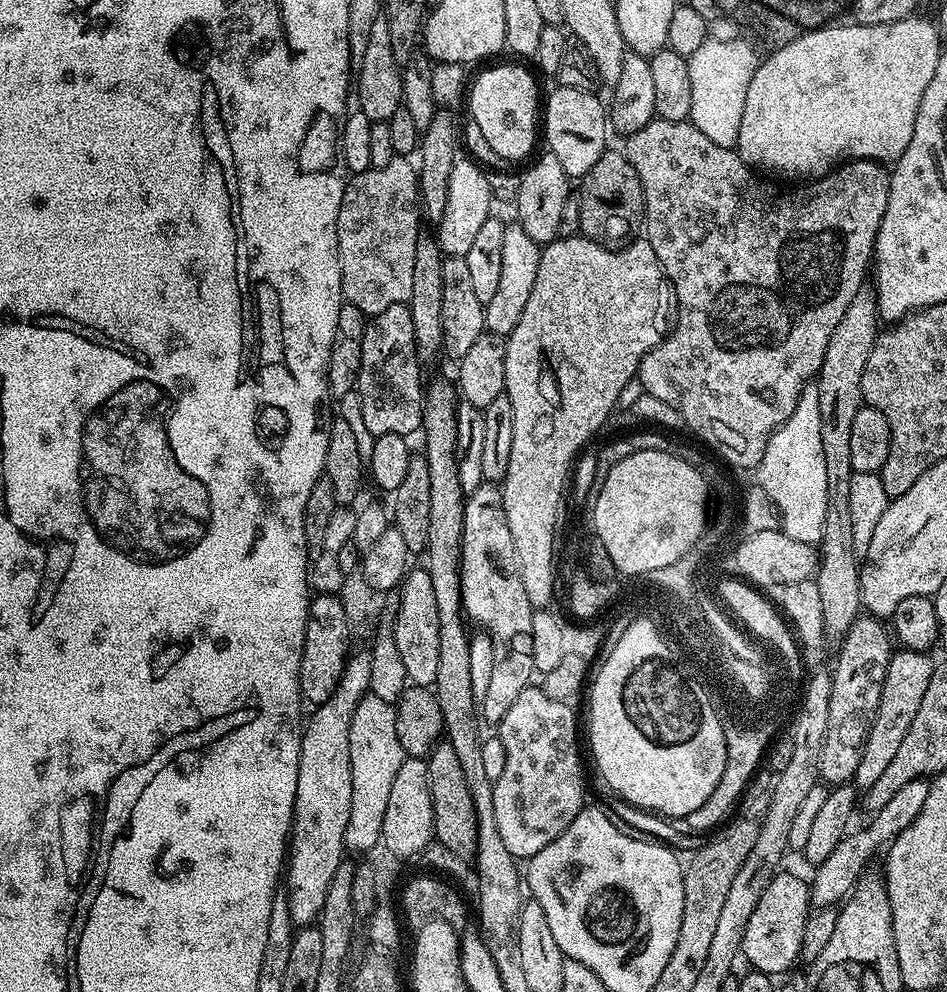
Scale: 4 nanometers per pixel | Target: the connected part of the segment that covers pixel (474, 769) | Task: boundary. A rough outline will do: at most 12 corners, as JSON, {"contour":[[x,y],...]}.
{"contour":[[427,385],[434,691],[476,811],[478,927],[511,941],[522,872],[494,814],[460,589],[458,392]]}

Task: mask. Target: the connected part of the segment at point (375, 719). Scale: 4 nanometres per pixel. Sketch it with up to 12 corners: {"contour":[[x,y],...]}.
{"contour":[[365,694],[350,722],[349,853],[381,843],[406,759],[396,710]]}

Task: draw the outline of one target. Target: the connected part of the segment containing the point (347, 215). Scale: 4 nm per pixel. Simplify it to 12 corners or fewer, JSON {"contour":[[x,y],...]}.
{"contour":[[418,168],[355,173],[338,210],[340,295],[407,304],[422,234]]}

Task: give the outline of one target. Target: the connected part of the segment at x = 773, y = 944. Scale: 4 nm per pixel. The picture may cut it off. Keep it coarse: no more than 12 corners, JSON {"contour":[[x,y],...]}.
{"contour":[[777,871],[740,951],[757,972],[800,960],[810,884]]}

